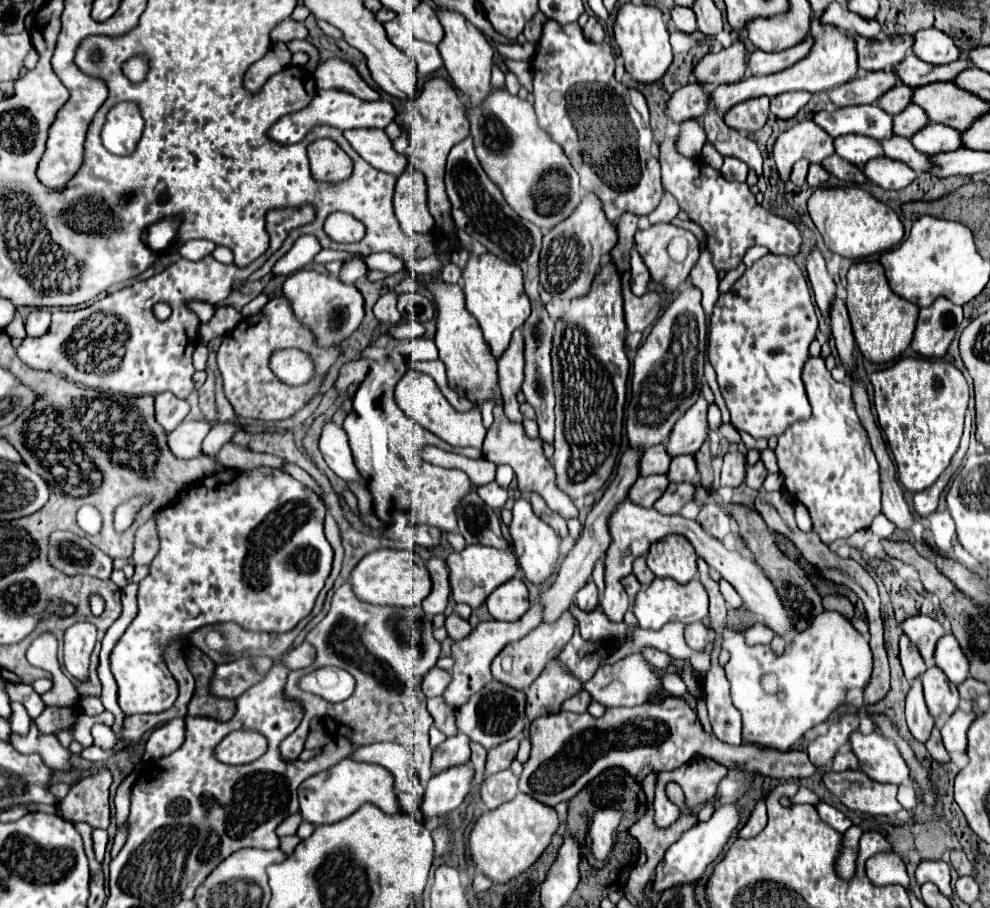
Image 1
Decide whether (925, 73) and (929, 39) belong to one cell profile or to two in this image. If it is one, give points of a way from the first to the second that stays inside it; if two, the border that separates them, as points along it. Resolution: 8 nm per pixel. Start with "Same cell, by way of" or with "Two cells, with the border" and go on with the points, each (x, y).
Two cells, with the border (910, 53), (914, 53), (914, 56), (923, 60), (926, 64), (936, 66), (951, 64), (959, 60), (963, 55)

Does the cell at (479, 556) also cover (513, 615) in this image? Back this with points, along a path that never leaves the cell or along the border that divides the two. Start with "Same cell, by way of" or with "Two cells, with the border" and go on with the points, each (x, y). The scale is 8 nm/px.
Two cells, with the border (485, 604), (486, 598), (498, 586), (505, 584), (514, 576), (520, 574)

